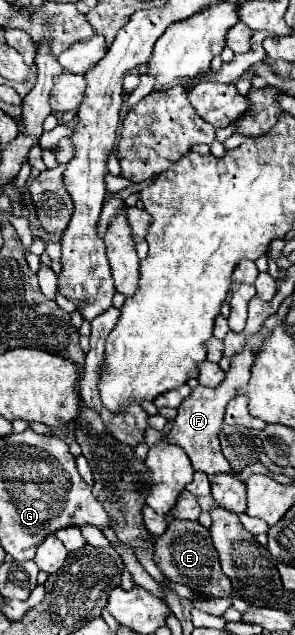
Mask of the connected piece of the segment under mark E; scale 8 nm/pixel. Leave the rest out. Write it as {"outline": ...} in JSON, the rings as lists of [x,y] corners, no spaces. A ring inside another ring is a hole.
{"outline":[[[174,519],[164,531],[164,535],[154,537],[154,561],[168,579],[188,585],[196,593],[212,597],[230,597],[232,585],[220,567],[218,553],[210,539],[210,531],[198,521]]]}

